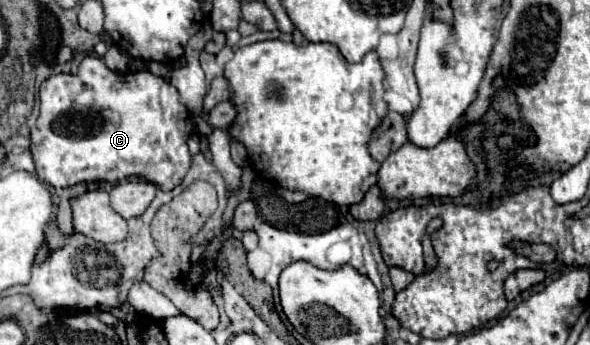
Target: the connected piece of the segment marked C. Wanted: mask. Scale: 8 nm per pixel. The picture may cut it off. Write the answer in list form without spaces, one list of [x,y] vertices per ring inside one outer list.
[[[86,57],[76,75],[60,73],[40,85],[40,117],[32,129],[32,157],[38,179],[56,189],[64,189],[82,181],[120,181],[142,175],[146,181],[160,185],[162,191],[170,191],[190,167],[190,151],[186,145],[186,139],[194,130],[190,117],[168,79],[148,71],[114,73],[100,57]]]

